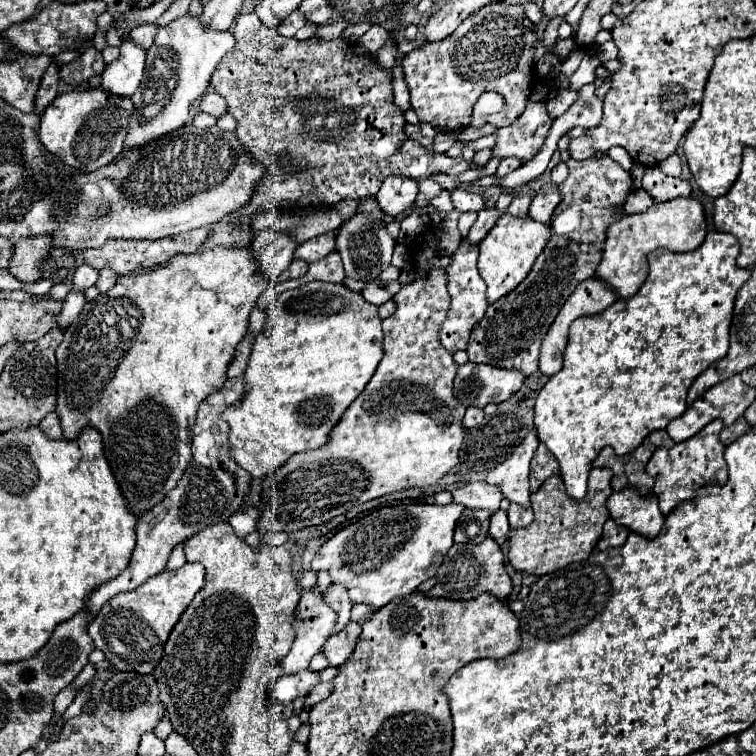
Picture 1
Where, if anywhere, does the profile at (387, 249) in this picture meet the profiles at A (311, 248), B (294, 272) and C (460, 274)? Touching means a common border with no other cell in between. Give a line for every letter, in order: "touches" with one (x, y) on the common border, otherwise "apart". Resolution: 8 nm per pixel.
A: touches (334, 242)
B: apart
C: apart

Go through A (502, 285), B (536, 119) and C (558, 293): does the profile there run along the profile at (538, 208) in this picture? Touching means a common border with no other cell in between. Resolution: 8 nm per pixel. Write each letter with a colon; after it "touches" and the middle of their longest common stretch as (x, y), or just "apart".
A: touches (538, 220)
B: apart
C: touches (558, 204)

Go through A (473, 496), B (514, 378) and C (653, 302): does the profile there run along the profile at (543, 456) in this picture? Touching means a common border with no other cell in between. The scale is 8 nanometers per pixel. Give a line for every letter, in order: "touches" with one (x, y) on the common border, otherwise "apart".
A: apart
B: apart
C: touches (553, 455)

